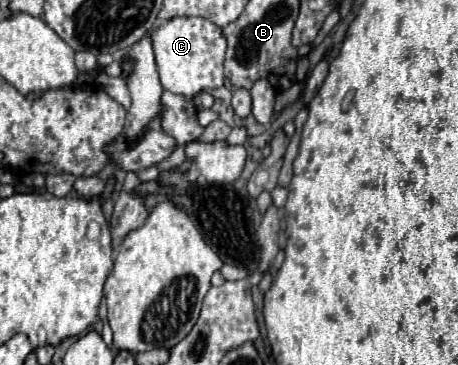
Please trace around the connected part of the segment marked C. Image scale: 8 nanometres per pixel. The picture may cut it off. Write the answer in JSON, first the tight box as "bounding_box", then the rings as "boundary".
{"bounding_box":[151,17,227,99],"boundary":[[[173,17],[151,31],[151,45],[163,89],[193,99],[197,93],[217,89],[225,83],[223,57],[227,41],[221,27],[203,17]]]}

